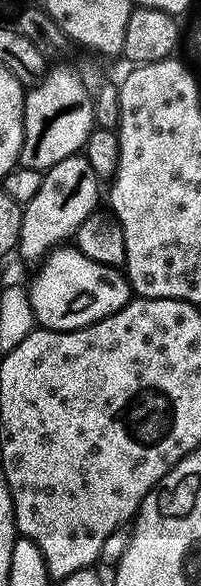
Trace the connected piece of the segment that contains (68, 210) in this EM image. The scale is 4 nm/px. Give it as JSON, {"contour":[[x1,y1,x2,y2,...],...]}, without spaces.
{"contour":[[82,155,66,157,61,159,61,163,46,169,37,195,33,195,33,199,23,206,18,256,39,263,52,249,70,242,77,227,81,227,81,223,85,223,85,219,100,208,99,185,101,178,95,174,93,167,89,167,89,159]]}

